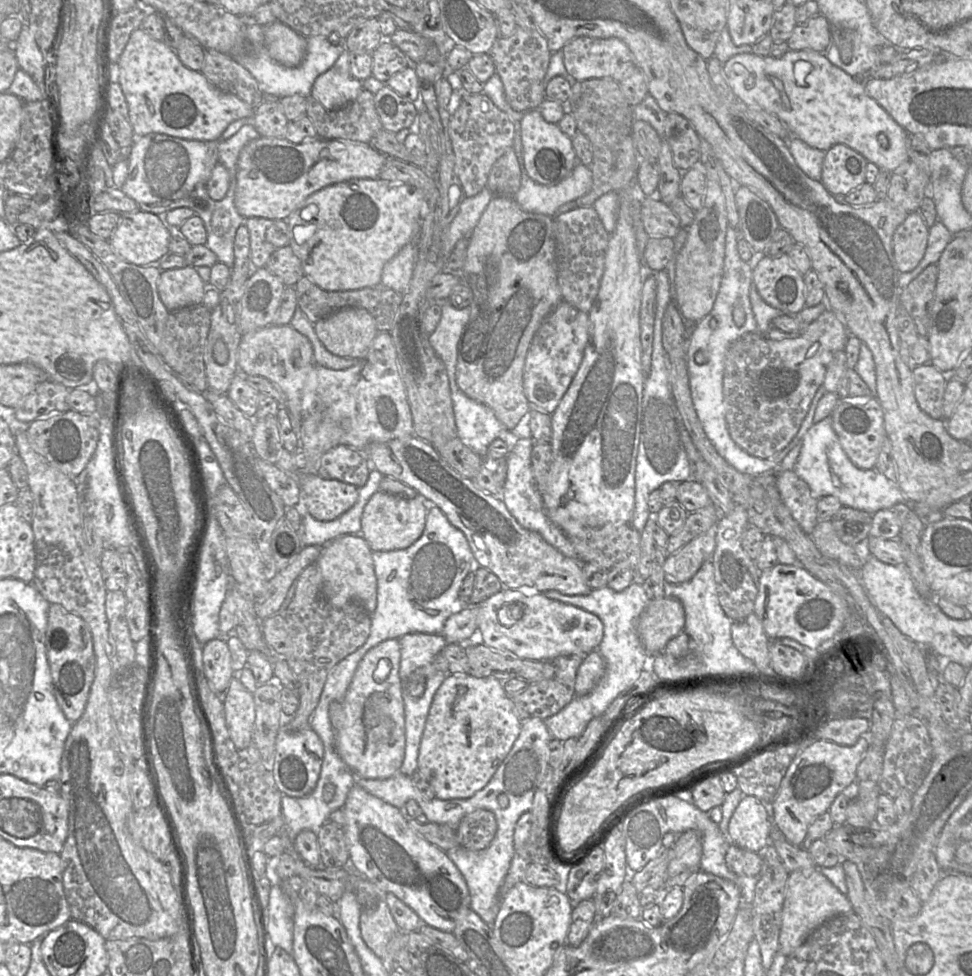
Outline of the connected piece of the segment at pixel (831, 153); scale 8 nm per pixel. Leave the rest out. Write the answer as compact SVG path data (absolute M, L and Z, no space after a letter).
M836 144L825 152L821 180L832 195L847 195L866 182L868 161L857 151Z

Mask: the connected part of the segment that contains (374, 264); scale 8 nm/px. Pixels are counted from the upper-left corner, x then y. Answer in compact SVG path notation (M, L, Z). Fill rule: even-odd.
M351 179L326 186L307 197L285 219L289 246L300 259L304 275L325 291L358 290L381 283L385 264L403 246L417 239L425 218L425 197L418 188L401 183L377 179ZM308 205L318 208L317 217L310 222L302 220L300 213Z

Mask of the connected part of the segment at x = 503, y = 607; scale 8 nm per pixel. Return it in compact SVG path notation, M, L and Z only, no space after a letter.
M503 586L498 593L474 606L478 607L477 628L482 633L483 644L521 659L552 661L558 656L587 656L598 649L604 636L604 625L598 616L579 607L549 599L543 593L527 597L518 590Z

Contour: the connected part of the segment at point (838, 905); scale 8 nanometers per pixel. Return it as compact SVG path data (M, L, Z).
M818 868L791 872L787 881L782 908L779 951L785 956L789 956L825 921L834 916L851 912L853 909L848 897L842 894Z

